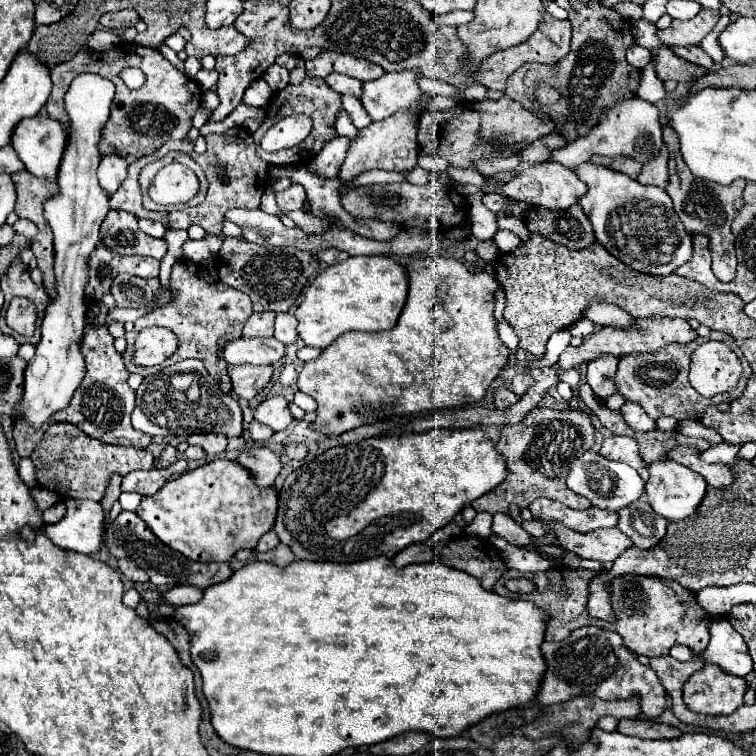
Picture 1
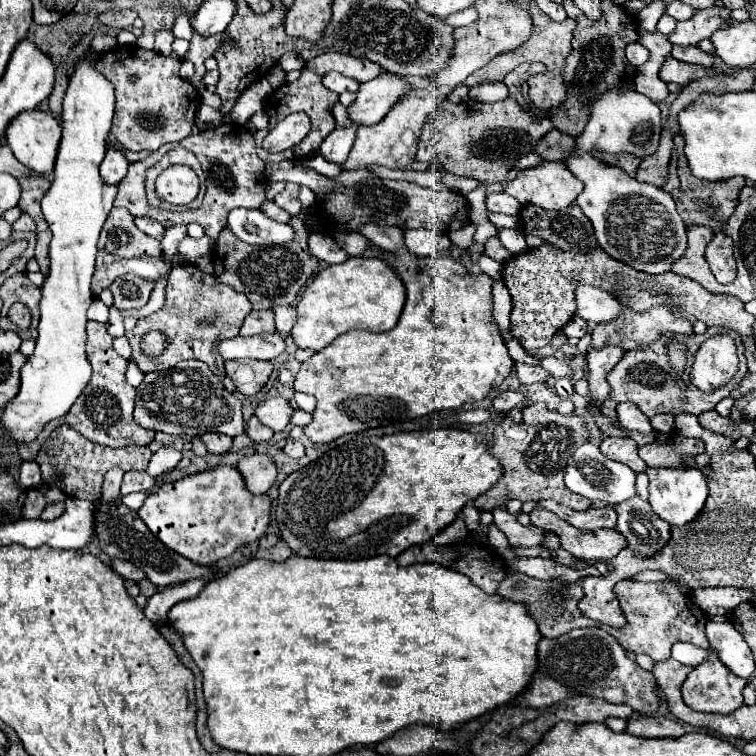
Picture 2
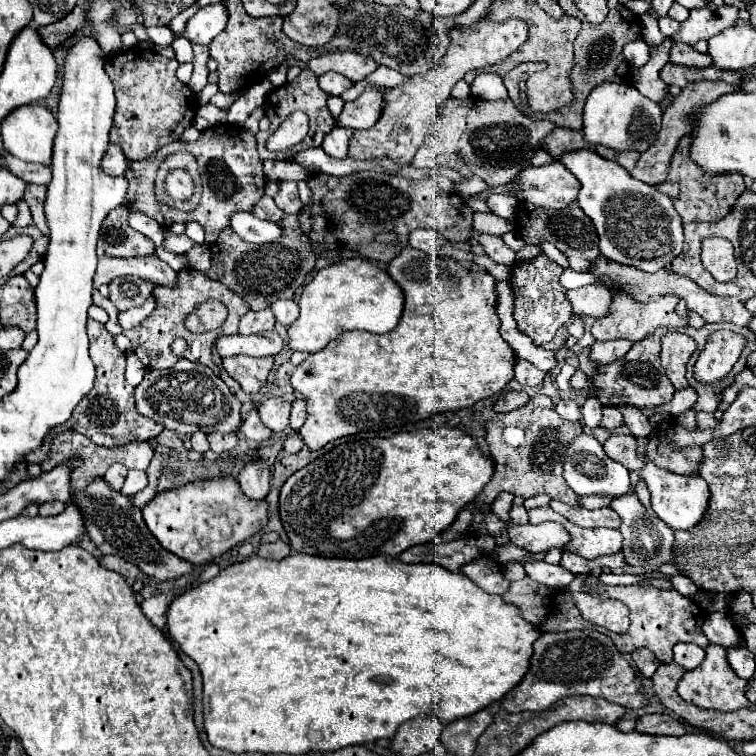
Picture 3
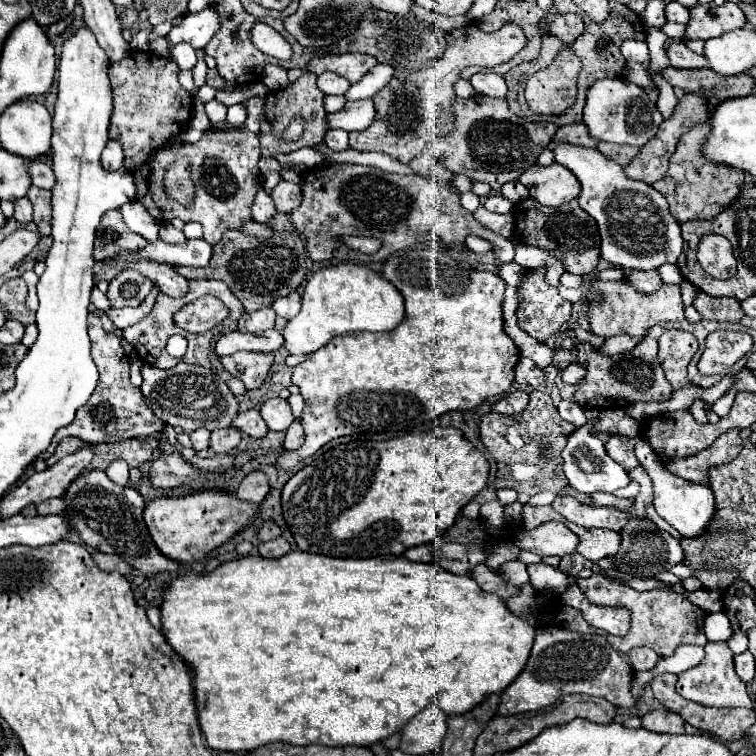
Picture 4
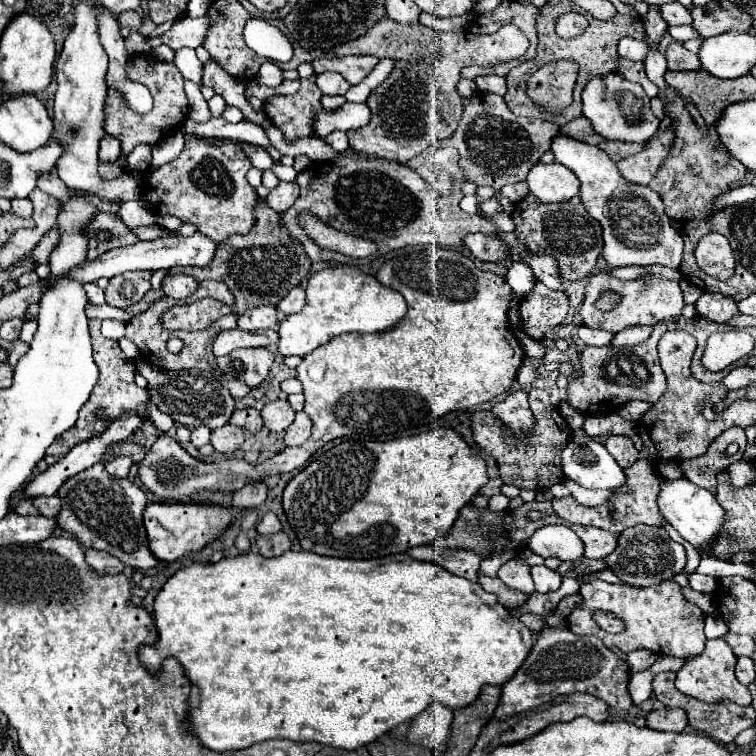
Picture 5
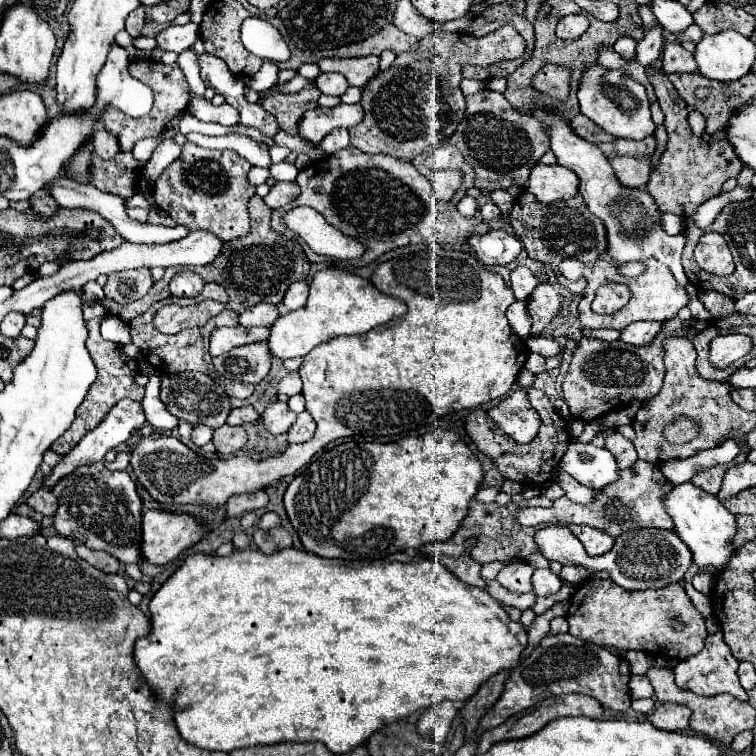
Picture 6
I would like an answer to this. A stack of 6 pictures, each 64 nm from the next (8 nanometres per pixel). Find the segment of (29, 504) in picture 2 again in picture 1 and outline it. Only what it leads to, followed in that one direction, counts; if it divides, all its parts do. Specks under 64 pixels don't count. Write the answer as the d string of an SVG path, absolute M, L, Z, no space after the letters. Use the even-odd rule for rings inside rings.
M40 486L32 488L32 496L34 496L34 500L36 500L36 504L38 504L38 508L40 508L42 512L48 510L50 506L54 506L54 504L60 500L54 492L50 492L50 490L46 490L46 488L40 488Z

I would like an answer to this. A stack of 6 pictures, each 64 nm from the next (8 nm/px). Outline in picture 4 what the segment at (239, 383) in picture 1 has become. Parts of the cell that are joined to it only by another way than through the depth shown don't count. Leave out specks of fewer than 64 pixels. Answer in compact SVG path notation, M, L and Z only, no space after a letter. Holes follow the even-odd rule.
M238 352L220 358L226 372L240 378L246 390L256 390L268 376L268 370L274 362L272 354L254 354L254 352Z

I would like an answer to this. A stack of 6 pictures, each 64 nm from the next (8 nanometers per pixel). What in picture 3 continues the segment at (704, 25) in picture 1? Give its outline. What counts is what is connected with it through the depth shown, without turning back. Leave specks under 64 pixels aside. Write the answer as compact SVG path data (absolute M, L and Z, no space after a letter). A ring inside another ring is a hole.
M708 2L708 6L690 10L690 18L682 22L682 38L678 34L672 36L674 42L682 44L696 44L698 40L708 40L714 34L722 32L724 28L732 26L738 20L738 10L734 6L716 6Z

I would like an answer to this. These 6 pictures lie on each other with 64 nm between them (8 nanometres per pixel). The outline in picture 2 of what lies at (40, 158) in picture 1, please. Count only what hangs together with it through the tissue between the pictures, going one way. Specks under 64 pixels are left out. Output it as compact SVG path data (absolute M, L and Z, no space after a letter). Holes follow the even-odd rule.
M30 110L30 112L16 116L6 130L6 144L12 148L14 156L24 166L28 166L30 170L44 174L44 176L52 174L52 170L54 170L60 138L62 138L60 122L54 116L50 116L50 112L42 112L42 110Z

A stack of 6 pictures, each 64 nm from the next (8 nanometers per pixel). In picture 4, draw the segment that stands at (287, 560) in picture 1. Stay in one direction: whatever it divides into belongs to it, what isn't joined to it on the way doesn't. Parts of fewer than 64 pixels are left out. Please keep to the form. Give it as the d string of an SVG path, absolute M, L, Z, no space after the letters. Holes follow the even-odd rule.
M280 536L280 538L270 540L270 542L260 542L258 552L262 558L280 558L280 556L290 552L290 544Z

